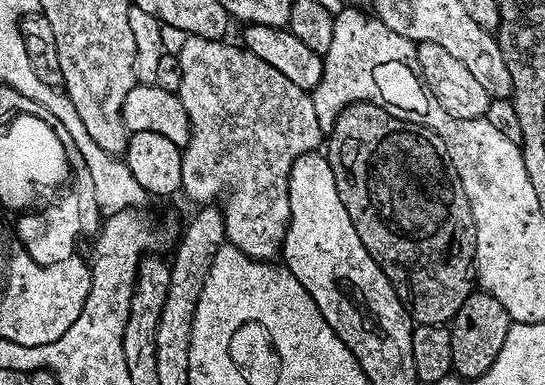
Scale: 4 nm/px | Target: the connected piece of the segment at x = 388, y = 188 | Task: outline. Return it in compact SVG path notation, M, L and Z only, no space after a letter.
M356 101L346 107L335 119L332 130L327 137L327 145L328 141L327 156L331 163L331 171L335 175L335 187L339 187L339 199L343 199L343 207L347 207L347 215L351 215L351 223L355 227L363 247L367 247L371 259L375 259L375 263L379 263L379 267L383 271L383 275L387 275L391 287L395 287L395 295L399 295L403 307L417 325L448 326L452 322L453 316L459 311L459 307L463 307L463 299L467 299L467 295L471 295L475 291L477 232L469 200L463 191L463 183L459 183L459 175L451 163L451 155L447 155L447 147L443 143L443 139L439 139L439 135L434 129L428 129L426 125L416 125L391 115L382 104Z

